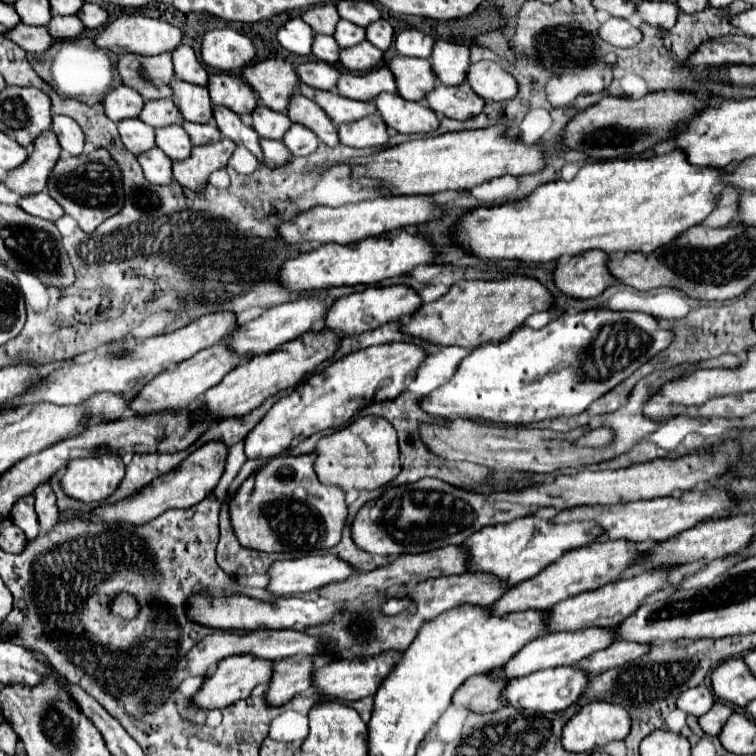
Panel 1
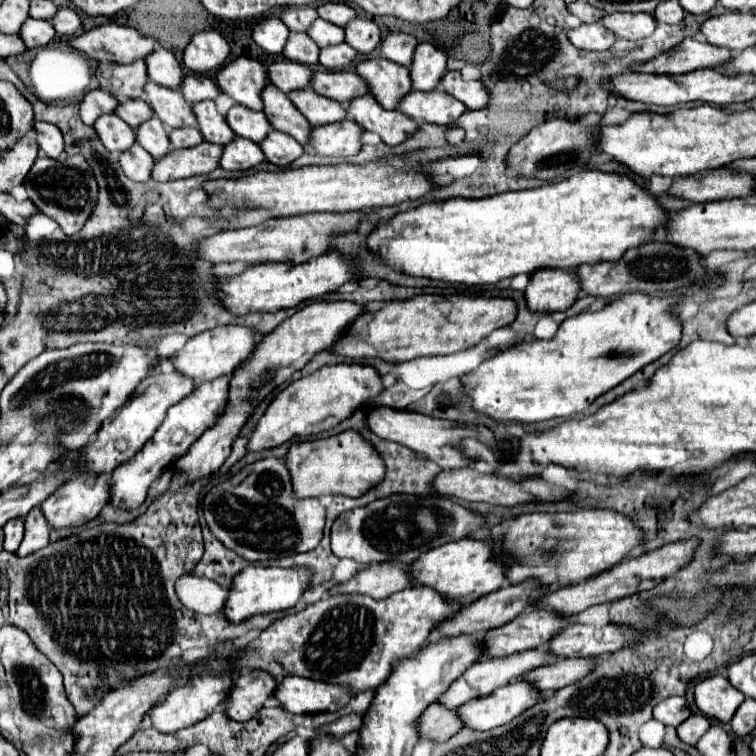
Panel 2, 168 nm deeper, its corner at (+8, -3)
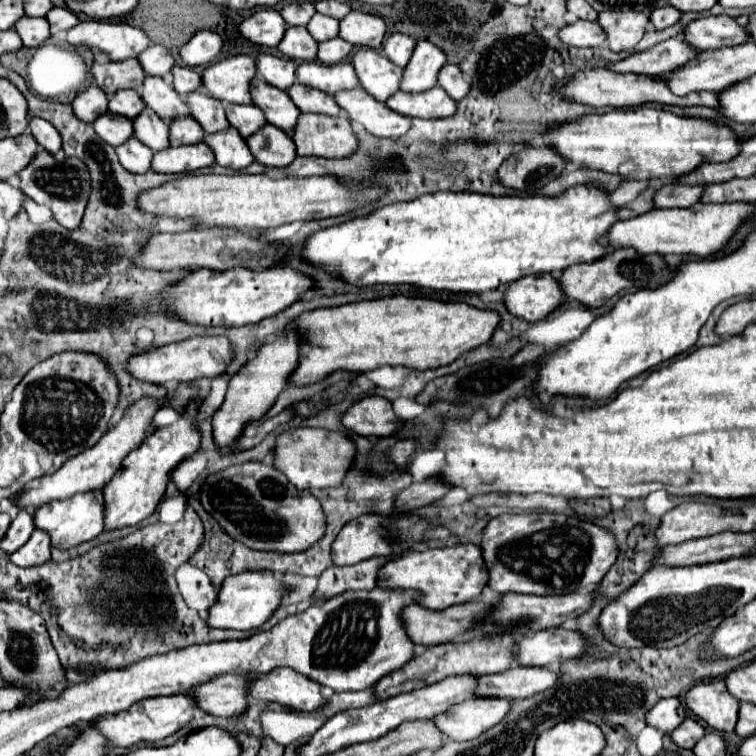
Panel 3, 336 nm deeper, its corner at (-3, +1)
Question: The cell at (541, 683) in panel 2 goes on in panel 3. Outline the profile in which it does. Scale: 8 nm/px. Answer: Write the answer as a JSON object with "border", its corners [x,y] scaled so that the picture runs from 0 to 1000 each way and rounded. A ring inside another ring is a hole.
{"border":[[[675,881],[669,889],[632,897],[630,921],[643,923],[698,923],[730,910],[741,897],[738,886],[717,881]]]}

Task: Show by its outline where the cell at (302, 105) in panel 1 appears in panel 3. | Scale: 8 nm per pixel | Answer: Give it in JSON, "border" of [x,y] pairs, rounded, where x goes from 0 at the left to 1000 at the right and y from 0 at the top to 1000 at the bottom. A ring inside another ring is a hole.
{"border":[[[336,103],[331,111],[331,122],[336,130],[336,138],[347,143],[354,164],[386,175],[386,167],[392,167],[392,156],[397,156],[397,146],[392,146],[392,138],[386,130],[381,130],[378,119],[370,119],[365,114],[354,114],[347,103]]]}

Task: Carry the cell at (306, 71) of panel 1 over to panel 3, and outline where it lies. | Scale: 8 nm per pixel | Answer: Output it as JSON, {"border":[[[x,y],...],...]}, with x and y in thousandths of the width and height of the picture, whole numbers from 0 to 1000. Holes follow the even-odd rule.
{"border":[[[344,71],[339,79],[341,98],[349,101],[349,106],[370,119],[378,119],[389,111],[392,103],[392,87],[389,79],[360,74],[360,71]]]}

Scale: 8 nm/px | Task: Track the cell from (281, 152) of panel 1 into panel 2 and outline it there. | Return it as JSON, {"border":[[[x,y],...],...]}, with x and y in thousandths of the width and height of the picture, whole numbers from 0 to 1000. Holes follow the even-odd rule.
{"border":[[[311,180],[292,204],[290,220],[295,225],[332,225],[335,220],[345,217],[351,212],[351,206],[345,204],[345,196],[337,188],[329,188],[327,183],[316,183]]]}

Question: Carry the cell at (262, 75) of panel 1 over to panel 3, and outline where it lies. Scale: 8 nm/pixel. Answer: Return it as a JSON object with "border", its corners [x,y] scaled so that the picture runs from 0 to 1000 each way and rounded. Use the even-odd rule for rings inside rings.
{"border":[[[325,71],[296,77],[267,95],[272,124],[310,138],[333,135],[328,111],[333,108],[336,101],[339,101],[339,79]]]}

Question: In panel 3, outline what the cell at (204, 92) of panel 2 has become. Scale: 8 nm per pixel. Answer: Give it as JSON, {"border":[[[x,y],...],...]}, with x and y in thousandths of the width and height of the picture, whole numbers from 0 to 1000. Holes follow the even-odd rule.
{"border":[[[230,87],[228,90],[228,103],[230,103],[230,108],[228,108],[230,119],[241,127],[246,127],[249,122],[259,122],[259,119],[270,116],[265,98],[257,95],[249,87]]]}

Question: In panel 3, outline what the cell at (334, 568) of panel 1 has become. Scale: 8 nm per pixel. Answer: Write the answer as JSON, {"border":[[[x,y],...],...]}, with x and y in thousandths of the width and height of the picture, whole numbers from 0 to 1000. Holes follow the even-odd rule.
{"border":[[[360,754],[341,757],[317,757],[294,770],[288,796],[275,807],[275,825],[280,831],[310,831],[310,833],[336,833],[344,831],[365,804],[373,799],[373,791],[381,786],[381,775],[373,762],[365,762]]]}

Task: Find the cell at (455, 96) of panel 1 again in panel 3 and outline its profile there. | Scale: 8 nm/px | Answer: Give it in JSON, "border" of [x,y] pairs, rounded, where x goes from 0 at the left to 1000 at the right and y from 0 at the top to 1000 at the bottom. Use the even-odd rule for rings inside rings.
{"border":[[[574,114],[556,124],[524,122],[519,130],[513,130],[511,140],[542,156],[577,159],[577,156],[593,156],[603,151],[603,132],[593,130],[593,124],[582,119],[582,114]]]}

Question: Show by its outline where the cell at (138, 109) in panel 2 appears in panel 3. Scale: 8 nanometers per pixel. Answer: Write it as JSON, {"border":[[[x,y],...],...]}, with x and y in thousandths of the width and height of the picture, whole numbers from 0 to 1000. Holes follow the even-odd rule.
{"border":[[[156,119],[153,127],[146,130],[143,146],[148,151],[159,151],[167,156],[180,156],[190,146],[190,135],[185,135],[185,124],[180,119]]]}

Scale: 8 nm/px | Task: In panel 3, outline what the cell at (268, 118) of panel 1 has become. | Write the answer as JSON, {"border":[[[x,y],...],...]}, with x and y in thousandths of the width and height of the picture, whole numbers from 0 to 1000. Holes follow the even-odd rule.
{"border":[[[296,135],[296,146],[299,146],[302,161],[310,169],[315,169],[323,183],[328,183],[328,177],[339,177],[339,172],[344,172],[344,167],[352,164],[349,148],[341,140],[320,140],[320,138]]]}

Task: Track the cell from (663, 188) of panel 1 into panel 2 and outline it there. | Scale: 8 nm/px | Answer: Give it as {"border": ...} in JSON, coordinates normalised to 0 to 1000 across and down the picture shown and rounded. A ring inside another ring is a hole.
{"border":[[[776,225],[776,228],[763,228],[750,238],[742,238],[737,243],[721,243],[716,249],[705,249],[705,251],[689,251],[689,254],[668,254],[668,257],[655,257],[647,262],[634,262],[634,265],[620,265],[620,262],[591,262],[591,265],[578,265],[578,267],[562,267],[552,275],[544,275],[538,280],[528,280],[525,286],[515,288],[515,291],[501,291],[499,302],[488,307],[483,328],[496,336],[499,341],[504,341],[515,354],[520,354],[522,360],[533,360],[538,365],[552,365],[552,368],[567,368],[567,370],[583,370],[591,376],[612,376],[612,378],[644,378],[644,376],[657,376],[665,368],[676,368],[684,362],[705,362],[716,354],[761,354],[769,349],[790,349],[790,347],[800,347],[800,344],[816,344],[821,341],[821,336],[827,336],[827,331],[832,331],[835,325],[848,325],[856,317],[864,315],[864,304],[869,299],[877,299],[882,291],[880,280],[872,275],[872,270],[866,267],[866,259],[853,251],[845,249],[835,235],[824,233],[824,230],[800,230],[792,225]]]}

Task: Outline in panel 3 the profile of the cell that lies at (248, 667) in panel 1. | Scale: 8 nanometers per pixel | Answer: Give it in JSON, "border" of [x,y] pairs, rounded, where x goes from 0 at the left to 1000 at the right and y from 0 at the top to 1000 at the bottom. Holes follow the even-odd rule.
{"border":[[[228,918],[228,921],[196,923],[190,929],[175,931],[169,939],[164,939],[159,944],[132,950],[130,963],[138,968],[143,987],[172,989],[180,981],[206,981],[212,976],[220,976],[220,974],[235,968],[238,963],[243,963],[257,950],[259,939],[262,939],[262,934],[259,934],[257,918]]]}

